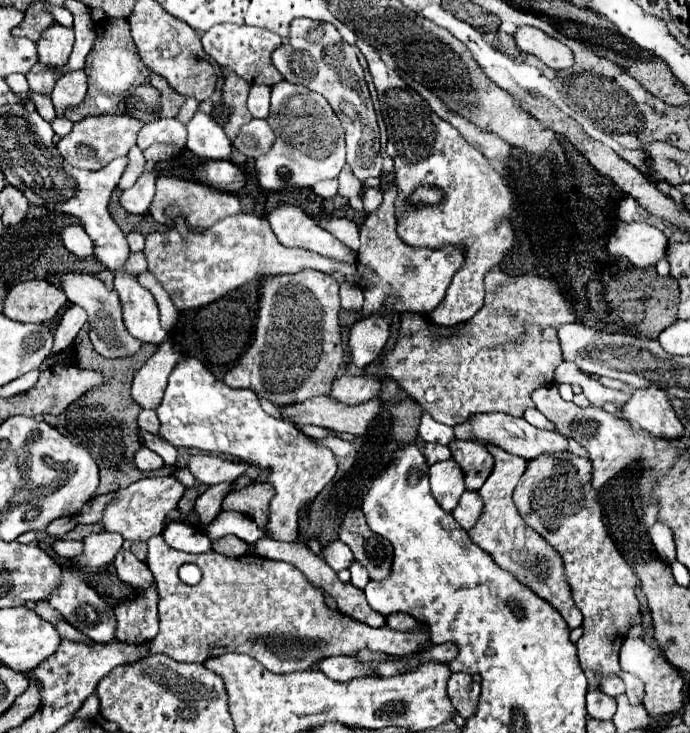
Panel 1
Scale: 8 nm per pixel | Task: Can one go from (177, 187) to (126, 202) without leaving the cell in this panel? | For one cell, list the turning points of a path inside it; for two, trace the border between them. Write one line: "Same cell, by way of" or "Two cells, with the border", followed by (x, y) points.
Two cells, with the border (148, 213), (150, 205), (152, 204), (153, 198), (156, 194), (156, 183), (160, 176)

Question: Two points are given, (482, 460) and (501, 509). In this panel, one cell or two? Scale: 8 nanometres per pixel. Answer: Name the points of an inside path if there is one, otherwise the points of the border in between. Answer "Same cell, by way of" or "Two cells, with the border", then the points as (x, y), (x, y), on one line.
Two cells, with the border (478, 491), (485, 483), (485, 480), (491, 475), (494, 466), (494, 456), (489, 454), (485, 445)

